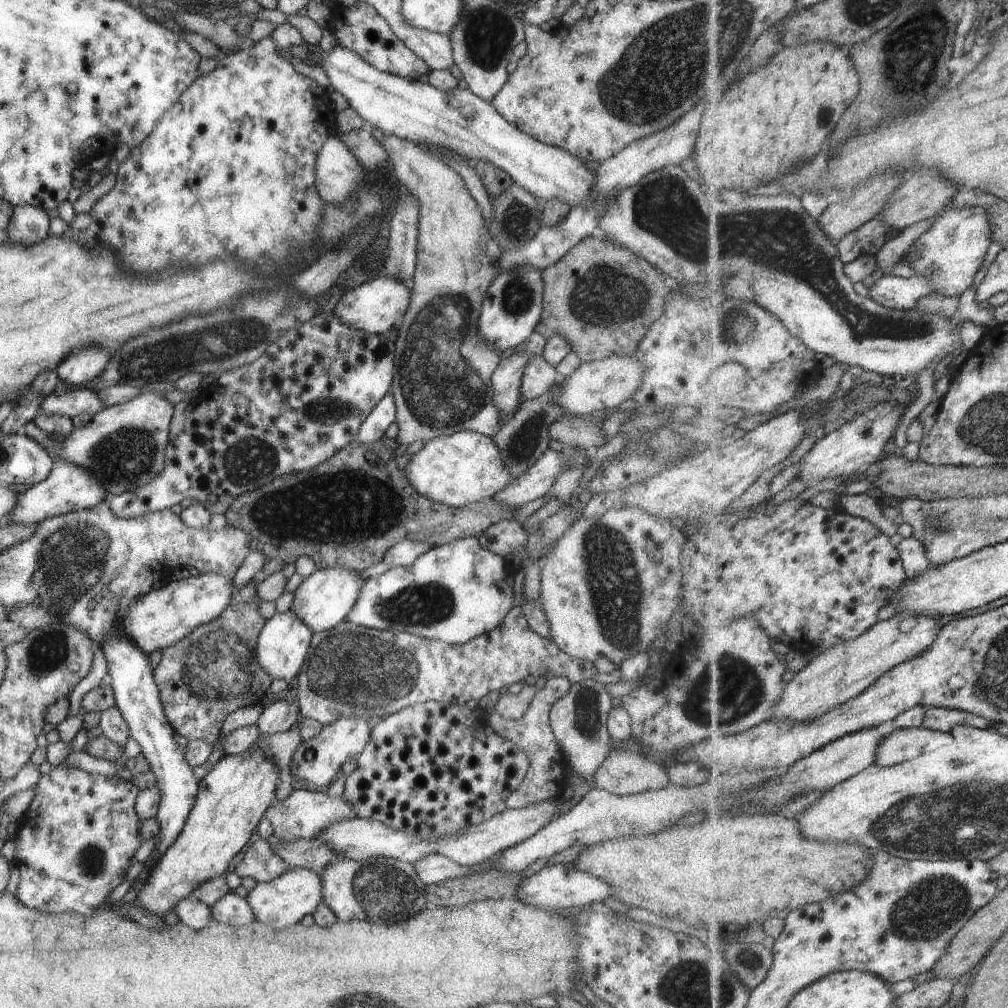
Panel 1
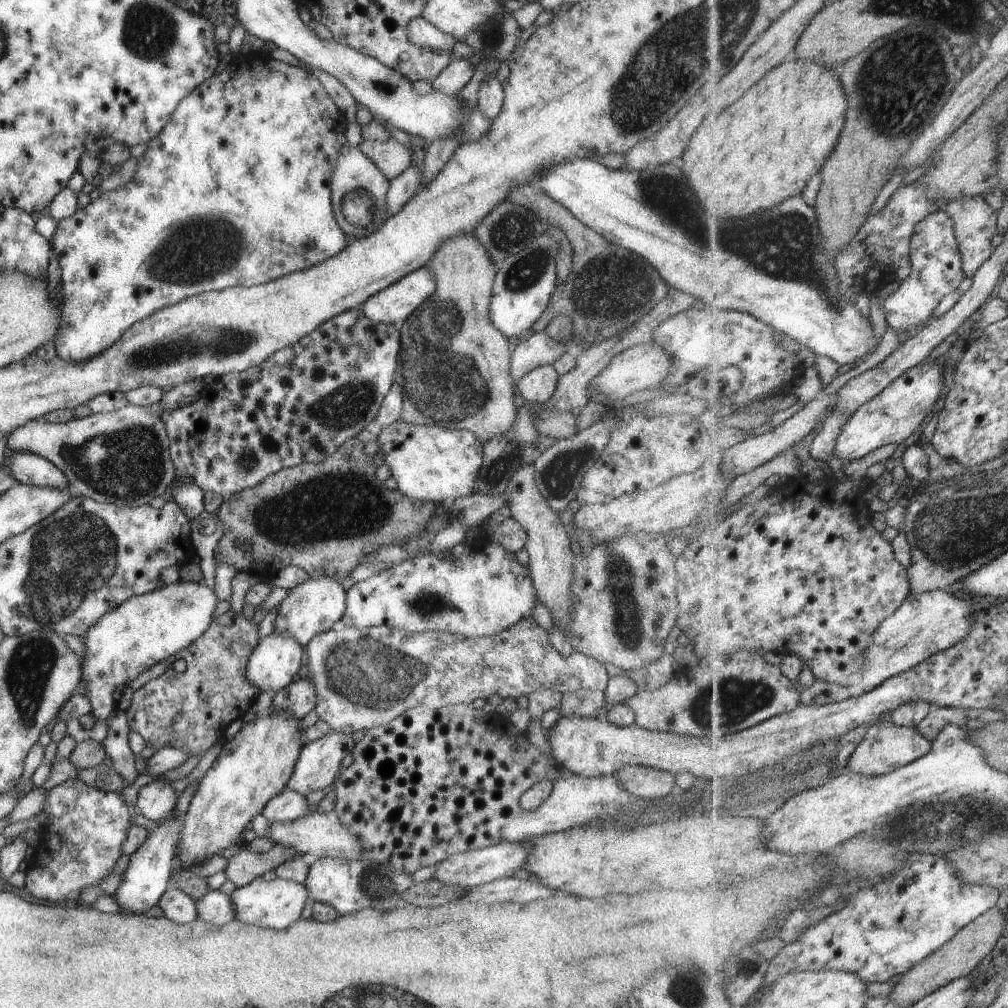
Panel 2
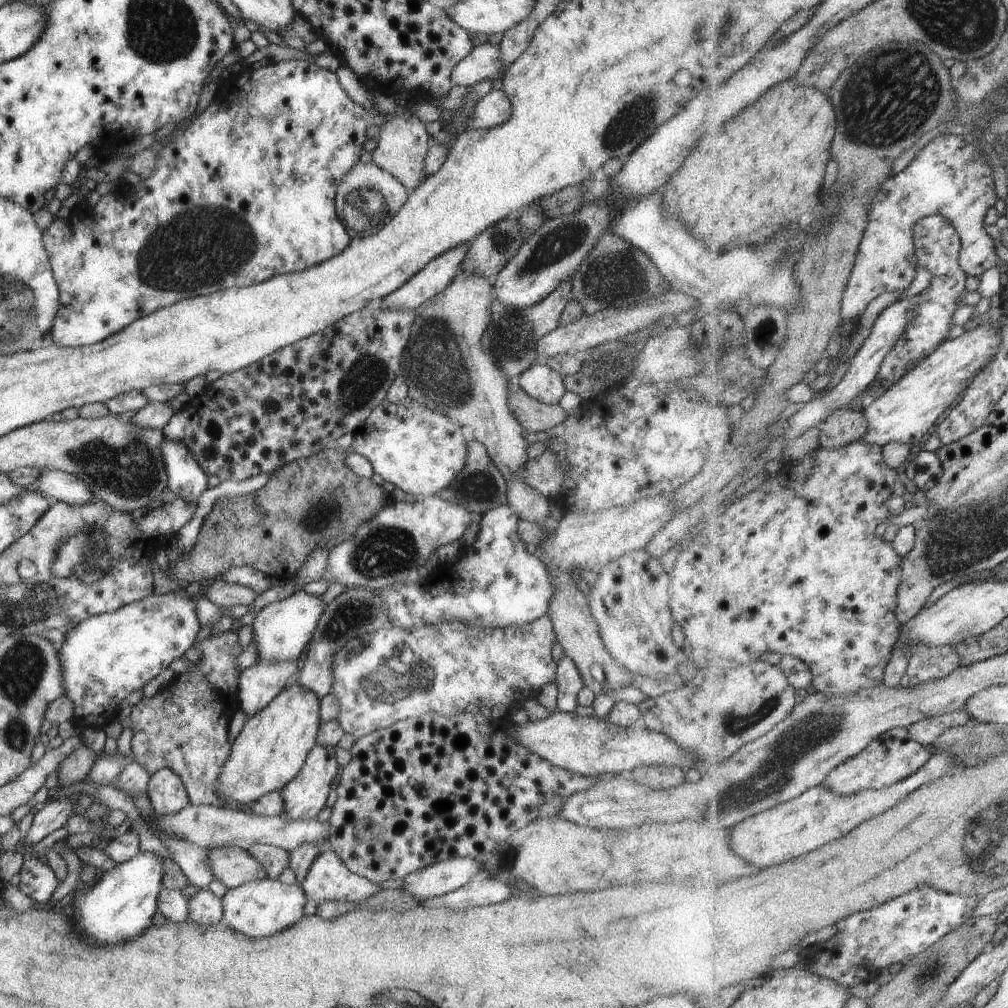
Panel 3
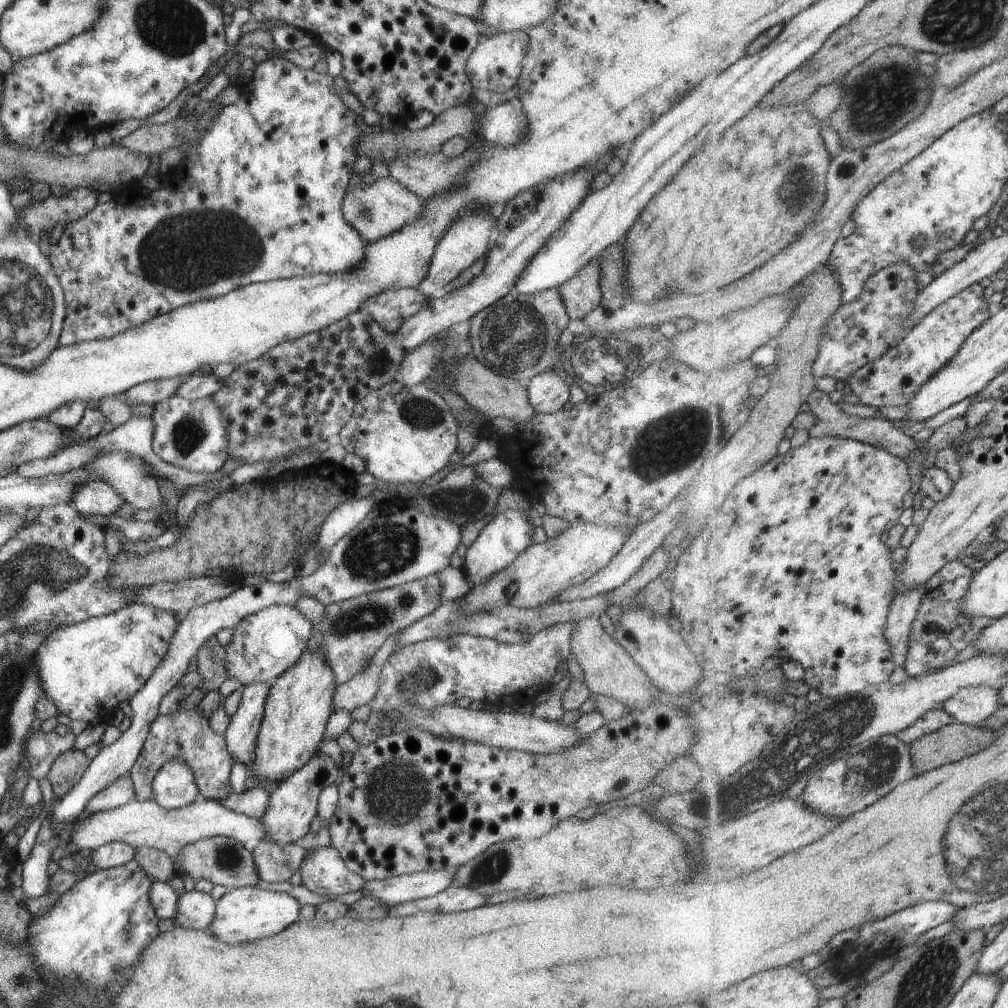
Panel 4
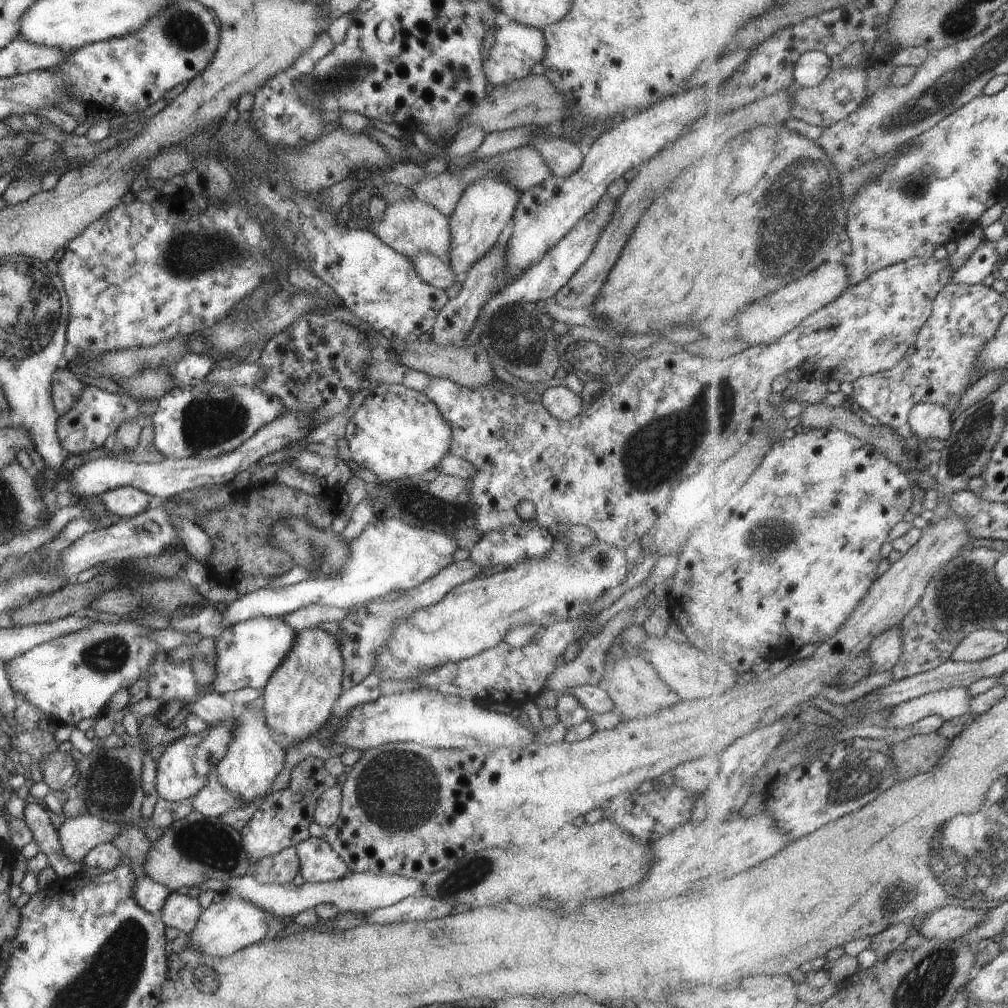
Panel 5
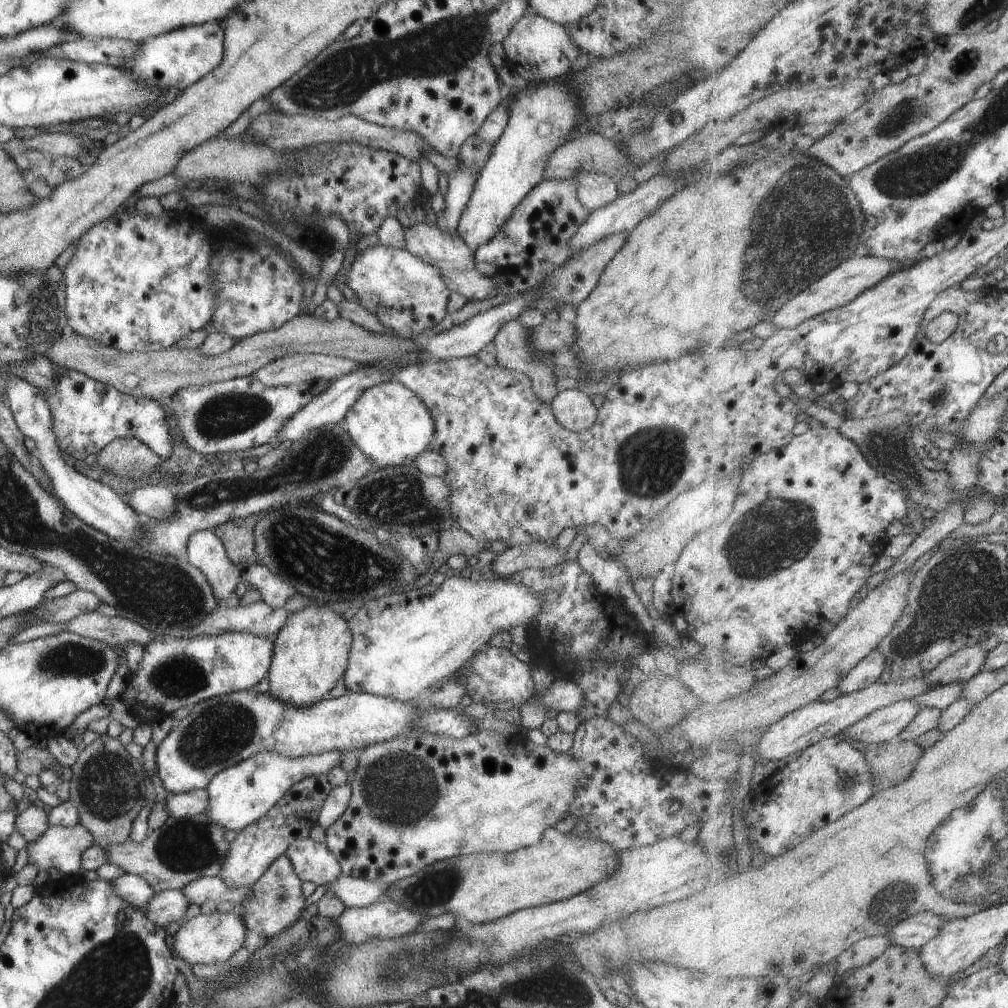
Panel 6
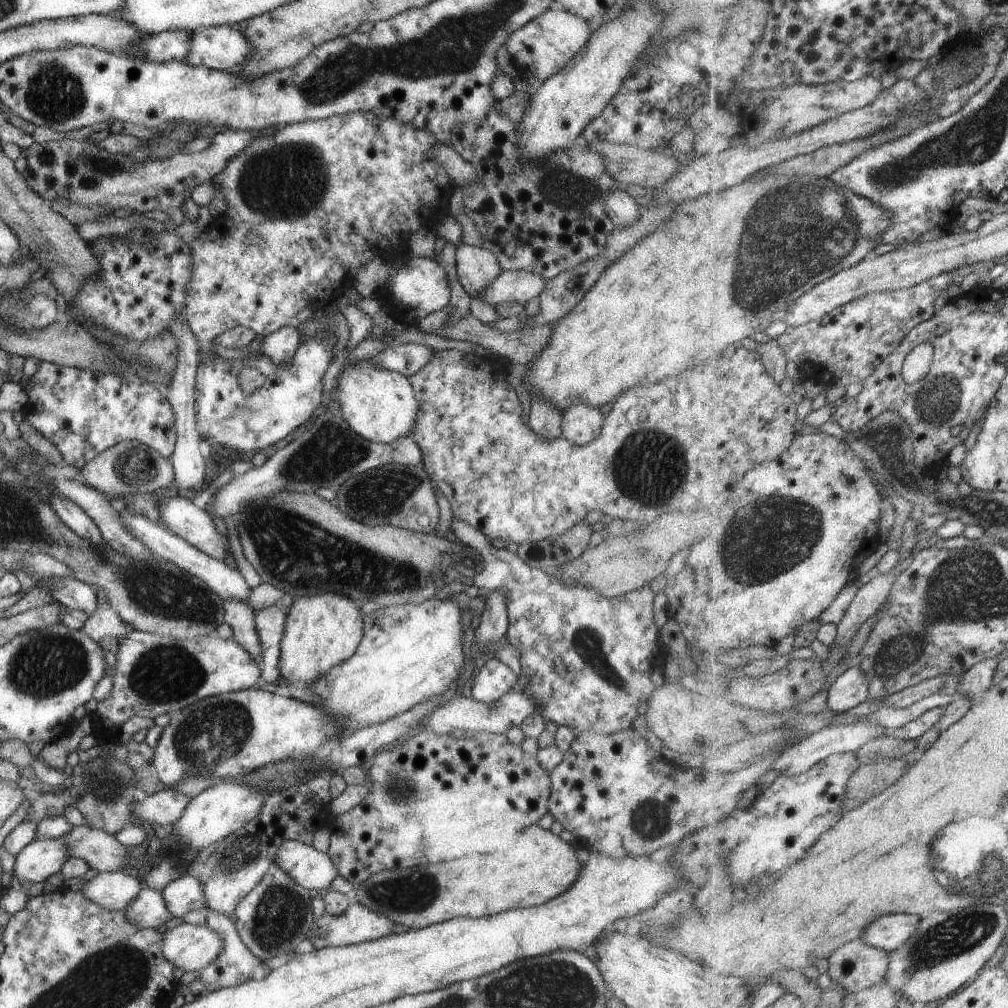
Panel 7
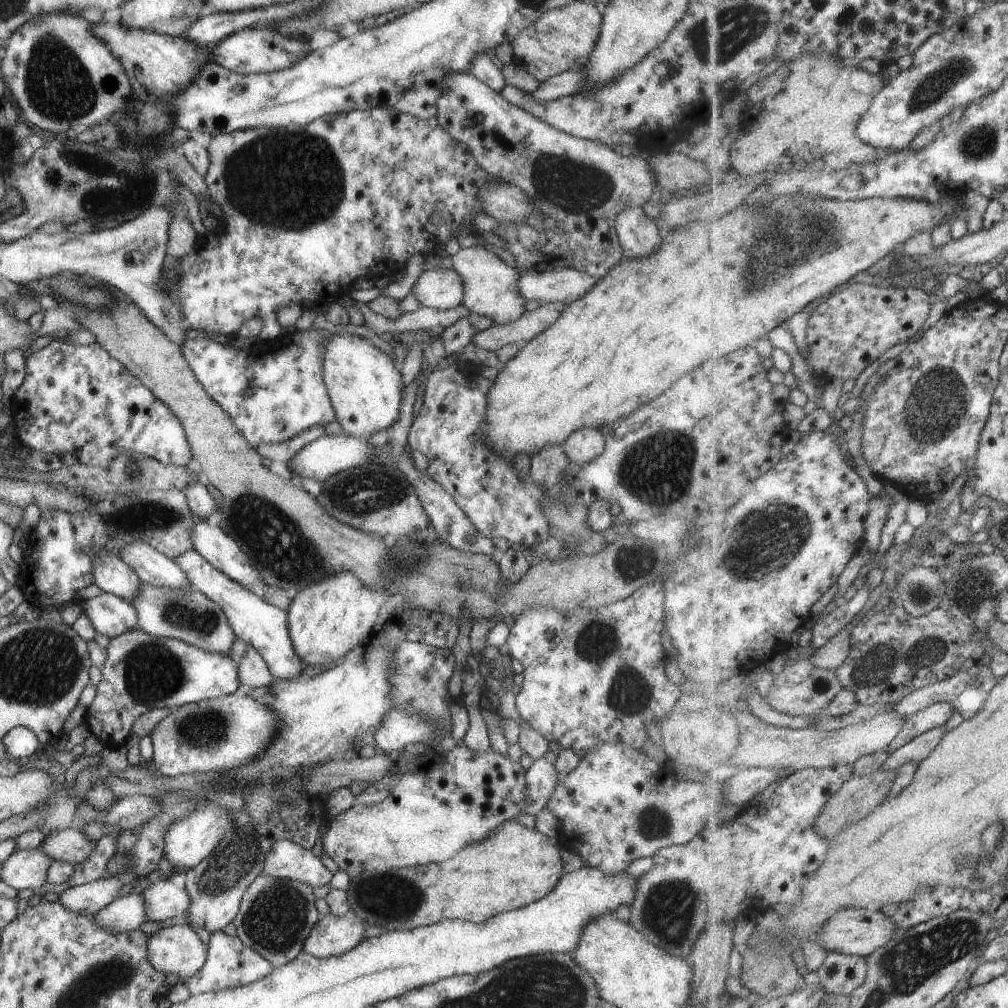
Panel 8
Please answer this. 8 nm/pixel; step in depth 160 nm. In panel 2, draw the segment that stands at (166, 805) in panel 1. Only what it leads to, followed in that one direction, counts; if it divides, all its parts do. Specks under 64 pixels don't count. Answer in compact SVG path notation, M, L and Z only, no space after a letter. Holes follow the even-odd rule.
M174 808L159 823L159 826L149 833L143 844L130 854L129 862L120 875L120 883L111 895L115 904L119 906L119 912L141 915L155 905L159 897L167 890L168 878L173 870L171 861L179 839L178 820L172 820L173 813Z

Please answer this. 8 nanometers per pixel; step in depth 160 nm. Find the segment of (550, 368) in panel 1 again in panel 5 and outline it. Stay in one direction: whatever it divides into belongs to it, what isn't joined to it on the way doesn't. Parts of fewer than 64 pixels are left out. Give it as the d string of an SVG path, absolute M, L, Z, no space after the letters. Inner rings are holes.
M562 385L543 390L539 399L547 412L560 421L571 420L581 412L580 395Z

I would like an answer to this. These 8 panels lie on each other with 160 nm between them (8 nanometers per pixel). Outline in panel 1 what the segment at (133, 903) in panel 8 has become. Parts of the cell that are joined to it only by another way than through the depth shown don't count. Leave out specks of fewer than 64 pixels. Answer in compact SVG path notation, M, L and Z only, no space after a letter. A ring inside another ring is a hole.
M227 891L210 906L211 917L217 922L234 927L249 924L255 921L249 905L244 898L233 891Z

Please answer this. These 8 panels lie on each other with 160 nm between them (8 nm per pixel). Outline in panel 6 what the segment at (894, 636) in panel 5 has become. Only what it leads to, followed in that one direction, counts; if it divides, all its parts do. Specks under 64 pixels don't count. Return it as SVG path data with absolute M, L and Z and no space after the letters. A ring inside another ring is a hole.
M877 648L862 660L850 674L843 677L838 684L841 695L850 695L875 684L883 676L885 655Z

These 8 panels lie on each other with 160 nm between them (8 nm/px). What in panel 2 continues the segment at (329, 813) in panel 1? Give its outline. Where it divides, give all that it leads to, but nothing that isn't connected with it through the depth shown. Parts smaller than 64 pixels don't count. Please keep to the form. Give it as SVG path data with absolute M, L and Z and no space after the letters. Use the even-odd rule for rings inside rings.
M283 789L279 794L270 798L260 810L269 823L287 822L297 817L314 813L316 805L307 805L305 797L296 792Z

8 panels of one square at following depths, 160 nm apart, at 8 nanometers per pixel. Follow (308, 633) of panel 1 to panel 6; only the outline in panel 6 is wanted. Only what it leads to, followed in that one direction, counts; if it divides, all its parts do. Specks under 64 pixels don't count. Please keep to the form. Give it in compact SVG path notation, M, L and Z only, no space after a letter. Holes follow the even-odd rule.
M267 751L251 755L233 766L220 770L211 778L204 788L208 799L203 813L213 824L224 828L225 832L237 833L262 817L292 784L306 776L326 775L332 768L339 767L343 755L339 751L325 751L318 755L295 758Z

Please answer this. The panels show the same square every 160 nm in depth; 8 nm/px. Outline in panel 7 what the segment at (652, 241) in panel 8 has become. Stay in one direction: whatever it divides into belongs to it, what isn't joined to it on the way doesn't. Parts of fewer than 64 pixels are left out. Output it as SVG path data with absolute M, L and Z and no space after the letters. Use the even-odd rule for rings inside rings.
M619 186L609 190L603 210L614 227L621 227L633 224L640 216L641 207Z

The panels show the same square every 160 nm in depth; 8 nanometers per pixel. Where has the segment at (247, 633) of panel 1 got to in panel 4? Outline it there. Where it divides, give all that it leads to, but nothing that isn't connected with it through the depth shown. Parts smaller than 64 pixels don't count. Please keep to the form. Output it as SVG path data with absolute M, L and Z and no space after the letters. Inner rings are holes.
M176 710L169 716L158 714L151 721L147 736L141 750L127 774L134 788L134 798L139 802L147 801L149 785L155 773L167 759L185 761L193 771L198 788L198 799L215 799L219 802L231 792L228 783L229 768L233 762L225 748L226 742L222 734L217 734L208 723L208 718L201 718L193 710Z

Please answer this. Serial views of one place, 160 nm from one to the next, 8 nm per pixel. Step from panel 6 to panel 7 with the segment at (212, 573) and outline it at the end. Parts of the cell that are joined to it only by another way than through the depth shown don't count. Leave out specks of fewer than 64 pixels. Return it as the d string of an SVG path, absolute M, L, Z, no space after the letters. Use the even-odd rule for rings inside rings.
M223 598L224 623L229 624L233 640L243 648L253 662L261 665L260 643L254 630L253 610L245 602Z

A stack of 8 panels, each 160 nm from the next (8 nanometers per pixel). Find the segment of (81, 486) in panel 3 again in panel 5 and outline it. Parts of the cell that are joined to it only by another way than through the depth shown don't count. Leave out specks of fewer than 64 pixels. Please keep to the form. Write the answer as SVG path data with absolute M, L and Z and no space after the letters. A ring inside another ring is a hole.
M115 487L97 496L107 512L119 517L132 517L152 505L152 498L146 492L133 487Z

